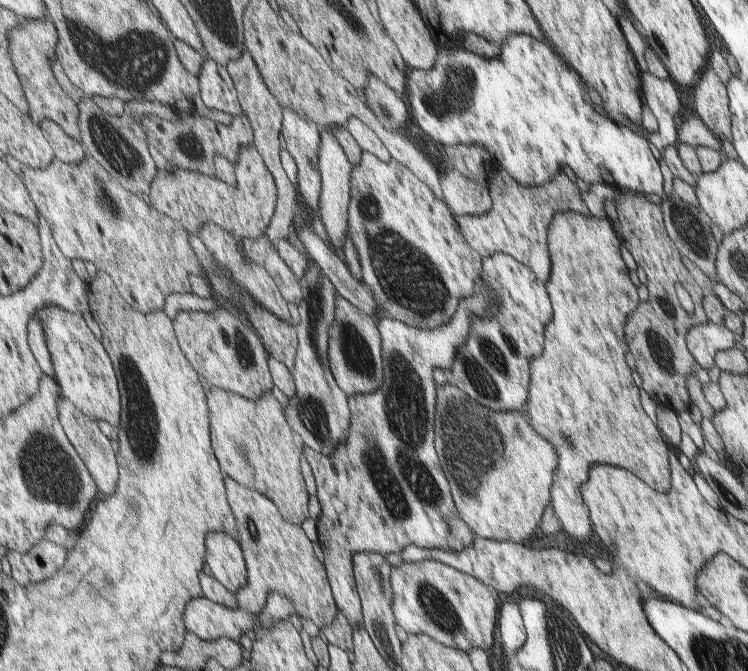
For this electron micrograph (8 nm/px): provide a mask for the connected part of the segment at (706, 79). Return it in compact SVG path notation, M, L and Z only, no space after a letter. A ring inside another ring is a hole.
M712 67L706 68L698 86L695 86L694 98L698 108L694 110L706 128L718 140L726 138L732 142L732 114L728 106L727 88Z

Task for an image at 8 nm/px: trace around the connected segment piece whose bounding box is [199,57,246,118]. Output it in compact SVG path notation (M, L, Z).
M207 57L199 78L202 82L202 98L208 108L227 112L235 118L246 114L229 67Z

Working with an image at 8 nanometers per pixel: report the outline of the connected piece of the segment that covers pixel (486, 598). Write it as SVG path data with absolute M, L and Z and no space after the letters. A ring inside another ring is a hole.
M433 560L404 562L393 567L390 582L395 623L400 624L408 635L426 635L444 646L466 652L468 648L492 648L492 634L500 615L498 600L485 583Z

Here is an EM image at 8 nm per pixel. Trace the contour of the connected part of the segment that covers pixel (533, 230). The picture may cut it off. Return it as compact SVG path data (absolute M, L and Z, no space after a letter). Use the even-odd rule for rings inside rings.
M494 164L492 174L494 176L489 175L488 177L492 208L482 216L455 215L458 226L461 227L466 242L478 251L482 258L488 258L492 254L509 254L524 266L530 267L530 270L533 270L534 274L537 274L537 277L546 283L552 276L552 255L548 249L548 228L552 224L553 217L563 211L576 211L582 216L591 216L589 207L586 206L584 199L581 197L582 191L564 172L558 173L544 186L522 186L506 170L500 170L500 164Z

